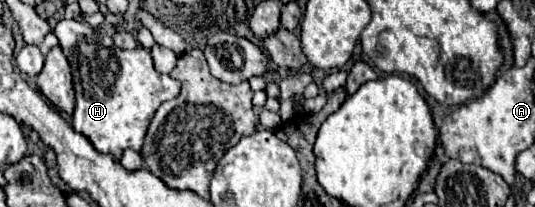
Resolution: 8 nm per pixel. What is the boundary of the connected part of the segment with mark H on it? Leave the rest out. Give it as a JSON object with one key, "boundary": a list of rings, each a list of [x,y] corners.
{"boundary":[[[62,19],[54,27],[54,35],[60,39],[60,47],[72,67],[76,91],[74,131],[86,135],[100,153],[110,153],[116,159],[122,157],[124,149],[140,151],[156,109],[179,95],[181,83],[158,73],[146,49],[118,49],[110,37],[94,31],[86,21]]]}

